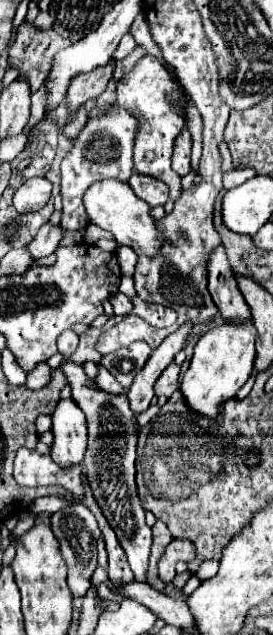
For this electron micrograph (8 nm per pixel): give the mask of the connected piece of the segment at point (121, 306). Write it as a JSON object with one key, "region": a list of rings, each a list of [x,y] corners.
{"region":[[[119,292],[119,294],[111,300],[111,306],[113,306],[113,314],[115,314],[115,316],[127,316],[129,310],[131,310],[131,300]]]}

